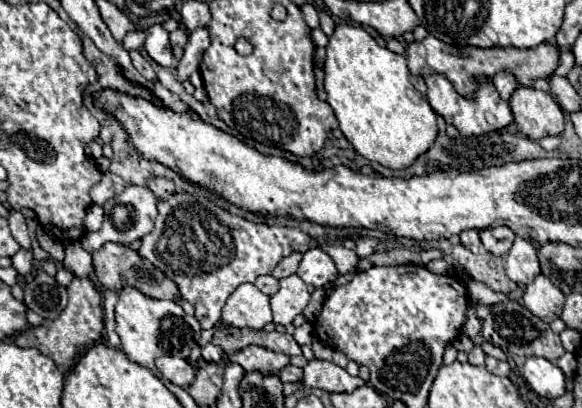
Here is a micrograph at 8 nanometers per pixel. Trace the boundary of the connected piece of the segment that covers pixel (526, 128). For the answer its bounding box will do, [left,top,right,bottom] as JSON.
[508,87,564,141]

